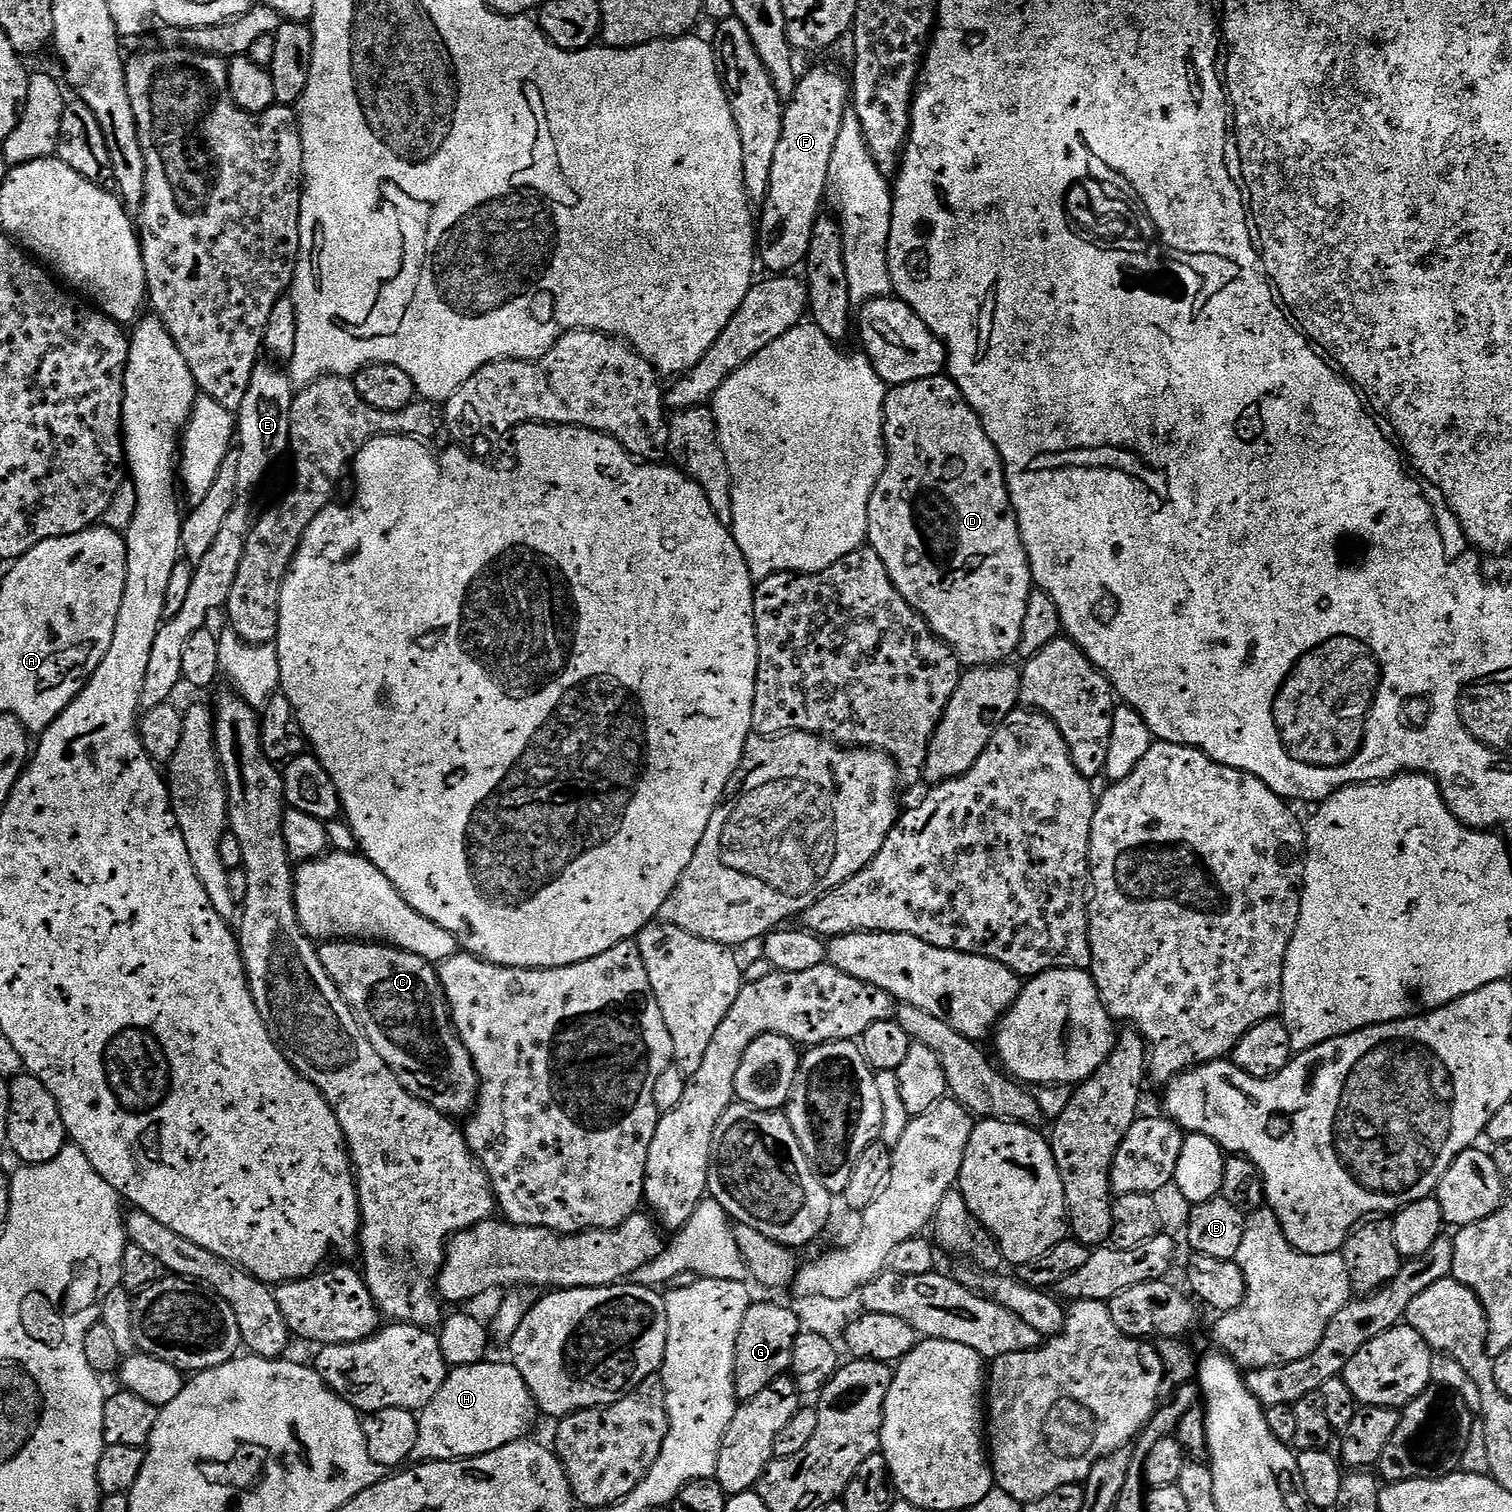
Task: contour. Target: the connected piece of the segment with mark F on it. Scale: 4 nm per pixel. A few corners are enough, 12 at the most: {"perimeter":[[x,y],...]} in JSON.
{"perimeter":[[812,68],[787,101],[758,260],[805,263],[850,80]]}

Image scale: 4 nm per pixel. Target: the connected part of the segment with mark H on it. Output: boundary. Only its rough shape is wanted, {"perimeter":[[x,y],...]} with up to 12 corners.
{"perimeter":[[511,1362],[449,1371],[413,1463],[525,1439],[540,1412]]}

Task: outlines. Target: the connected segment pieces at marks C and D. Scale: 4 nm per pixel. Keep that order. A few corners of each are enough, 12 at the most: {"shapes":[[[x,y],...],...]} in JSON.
{"shapes":[[[337,938],[326,974],[411,1096],[467,1117],[480,1079],[437,965]],[[947,374],[889,387],[867,547],[965,669],[1034,585]]]}

